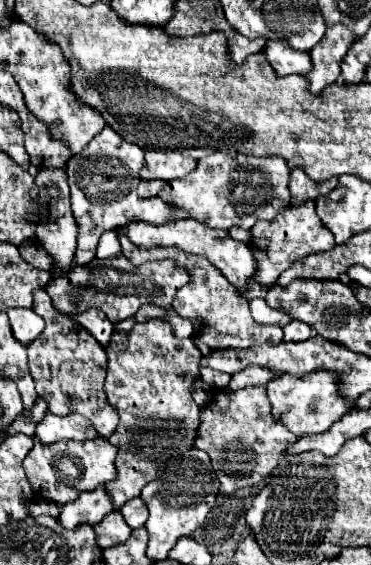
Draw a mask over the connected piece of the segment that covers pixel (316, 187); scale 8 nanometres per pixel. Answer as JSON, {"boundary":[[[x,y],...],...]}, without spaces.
{"boundary":[[[294,168],[290,174],[290,194],[292,204],[302,204],[306,200],[316,200],[318,196],[326,196],[338,184],[338,178],[330,178],[328,182],[314,182],[306,176],[302,168]]]}

